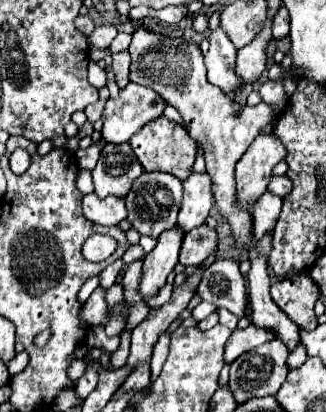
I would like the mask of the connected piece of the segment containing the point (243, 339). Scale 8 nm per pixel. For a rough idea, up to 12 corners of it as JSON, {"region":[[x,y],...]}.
{"region":[[252,324],[234,330],[224,344],[224,364],[258,348],[270,338],[268,330]]}

